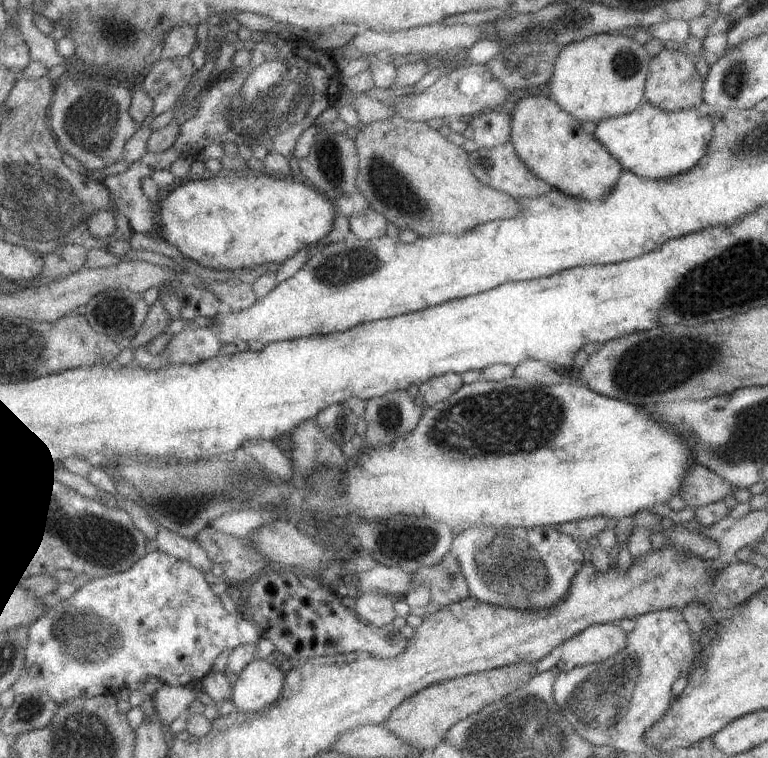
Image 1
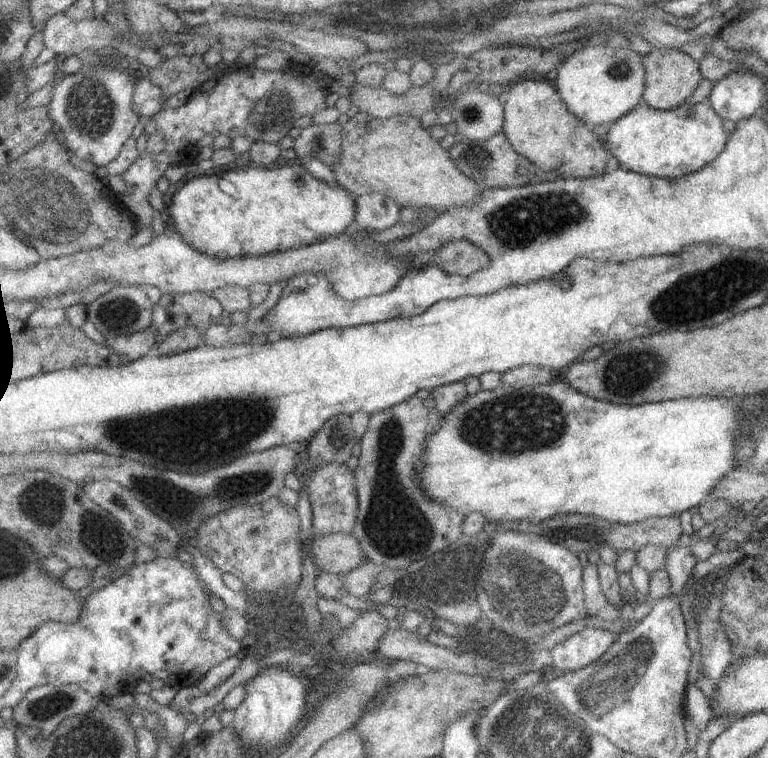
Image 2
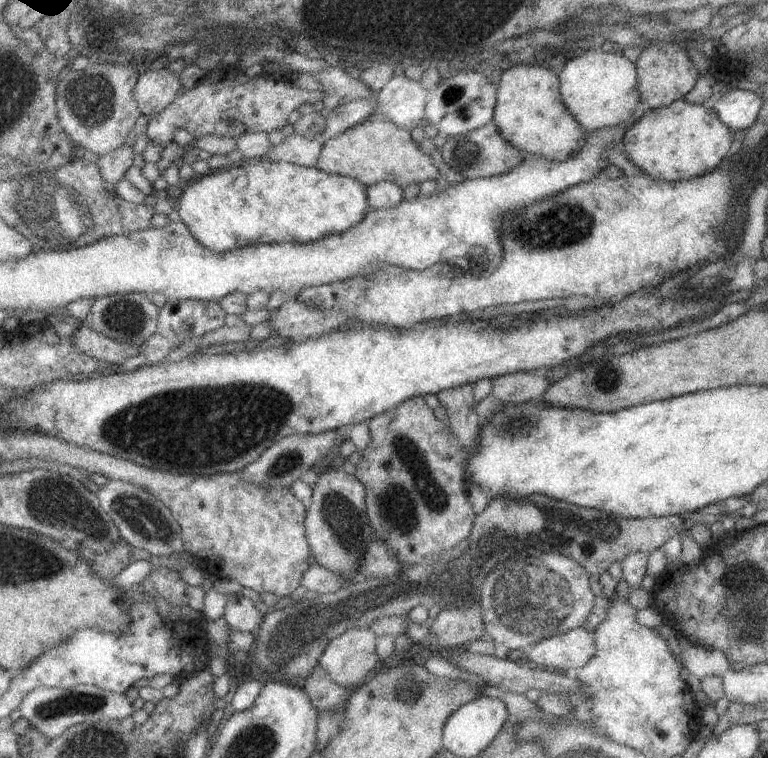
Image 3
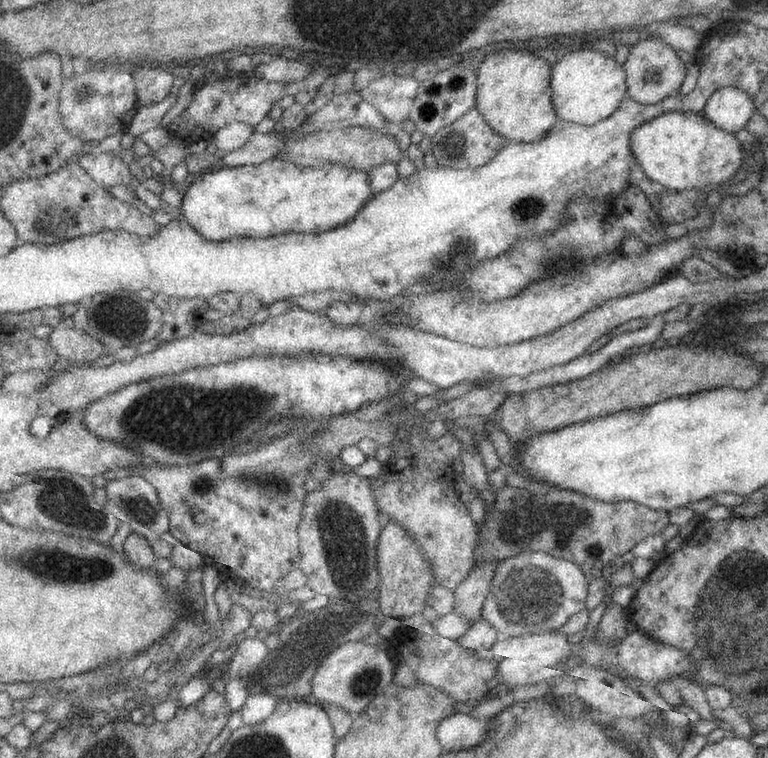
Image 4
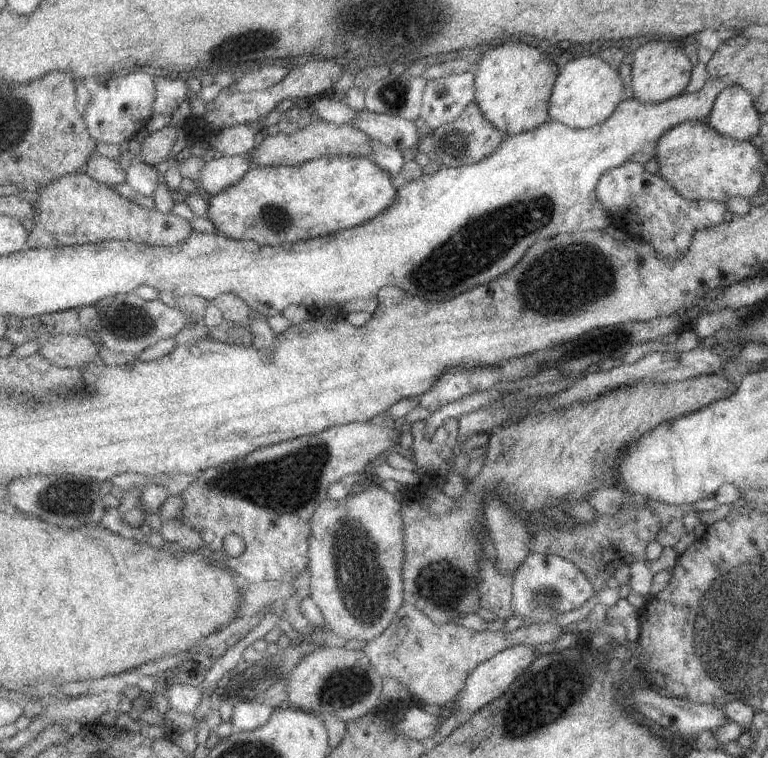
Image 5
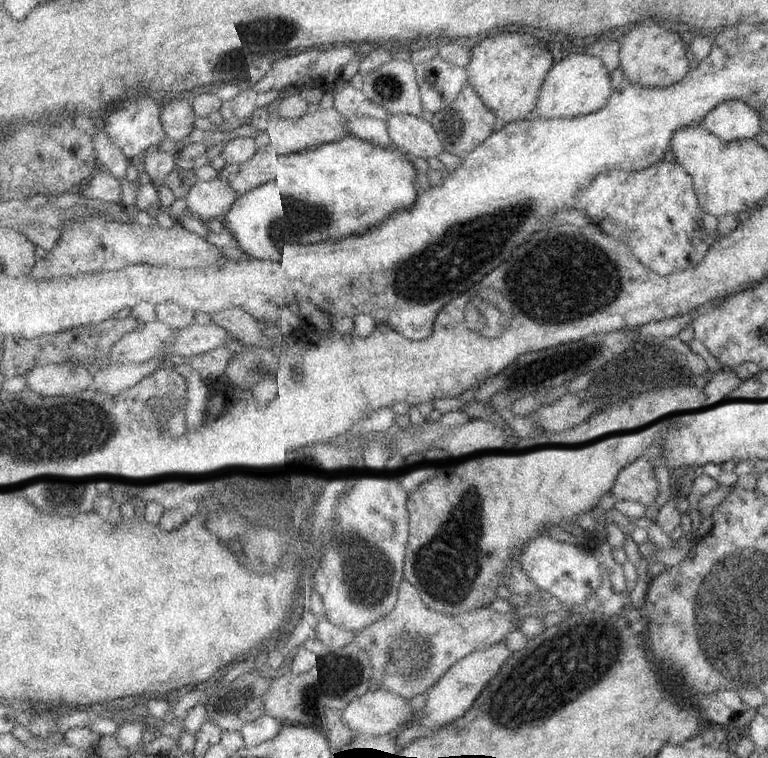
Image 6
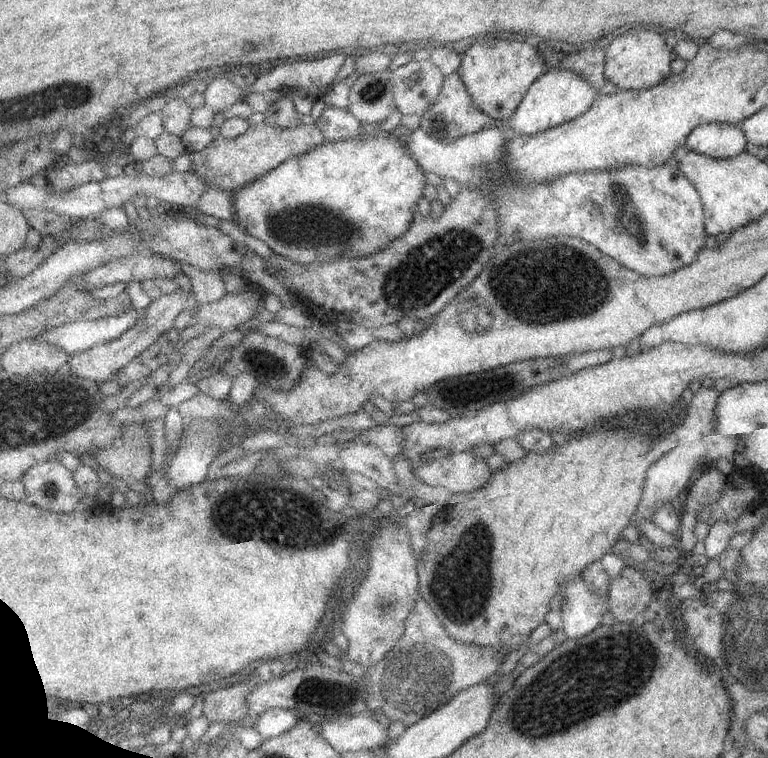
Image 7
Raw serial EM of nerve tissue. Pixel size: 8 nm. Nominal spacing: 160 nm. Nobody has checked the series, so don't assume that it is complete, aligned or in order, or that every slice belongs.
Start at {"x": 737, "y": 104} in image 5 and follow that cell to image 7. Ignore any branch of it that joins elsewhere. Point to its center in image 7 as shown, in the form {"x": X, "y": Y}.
{"x": 718, "y": 141}

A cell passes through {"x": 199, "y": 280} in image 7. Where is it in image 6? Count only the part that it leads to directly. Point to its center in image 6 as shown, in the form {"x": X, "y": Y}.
{"x": 244, "y": 328}

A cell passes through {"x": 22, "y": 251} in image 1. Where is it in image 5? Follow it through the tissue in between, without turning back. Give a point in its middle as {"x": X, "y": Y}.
{"x": 2, "y": 236}

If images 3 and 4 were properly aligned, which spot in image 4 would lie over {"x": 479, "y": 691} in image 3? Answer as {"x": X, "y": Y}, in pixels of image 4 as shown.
{"x": 488, "y": 695}

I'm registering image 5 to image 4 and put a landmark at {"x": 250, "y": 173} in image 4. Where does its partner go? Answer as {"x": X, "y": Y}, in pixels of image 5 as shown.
{"x": 259, "y": 177}

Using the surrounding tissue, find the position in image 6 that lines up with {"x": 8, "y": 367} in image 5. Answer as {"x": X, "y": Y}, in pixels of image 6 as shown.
{"x": 11, "y": 393}

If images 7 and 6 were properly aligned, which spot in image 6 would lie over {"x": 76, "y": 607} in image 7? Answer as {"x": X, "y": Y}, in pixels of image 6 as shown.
{"x": 64, "y": 613}

